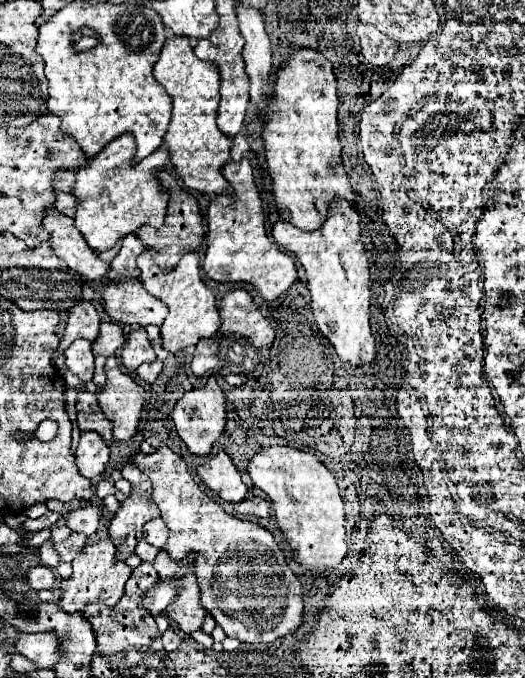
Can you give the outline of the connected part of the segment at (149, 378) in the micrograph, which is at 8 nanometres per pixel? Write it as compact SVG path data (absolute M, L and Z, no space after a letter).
M154 360L154 362L146 362L144 366L140 366L138 368L138 376L144 380L144 382L154 382L156 380L156 376L160 374L160 370L162 370L162 360Z

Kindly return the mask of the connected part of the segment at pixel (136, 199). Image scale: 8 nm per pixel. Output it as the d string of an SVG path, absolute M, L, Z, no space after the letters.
M124 132L76 172L74 196L78 200L78 212L74 220L76 228L84 234L86 242L96 252L112 248L120 238L136 232L144 224L152 224L156 228L164 224L168 196L160 186L158 172L164 166L170 166L170 154L166 148L160 148L140 162L134 162L134 154L134 136L130 132Z

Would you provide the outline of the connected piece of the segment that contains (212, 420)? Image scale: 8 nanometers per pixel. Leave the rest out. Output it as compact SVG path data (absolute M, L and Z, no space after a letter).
M210 376L205 386L194 388L186 392L174 406L172 420L176 424L176 432L182 438L182 442L188 446L192 454L206 456L212 452L214 442L222 436L226 426L226 406L224 406L224 392L218 386L214 376Z

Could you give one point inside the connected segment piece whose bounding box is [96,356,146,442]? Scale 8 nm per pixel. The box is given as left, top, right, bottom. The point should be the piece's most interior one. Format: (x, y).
(122, 400)

